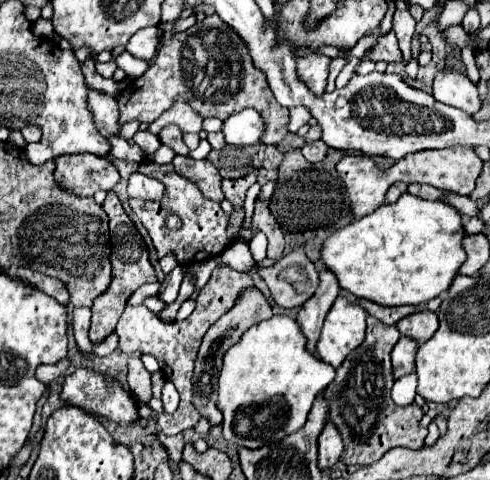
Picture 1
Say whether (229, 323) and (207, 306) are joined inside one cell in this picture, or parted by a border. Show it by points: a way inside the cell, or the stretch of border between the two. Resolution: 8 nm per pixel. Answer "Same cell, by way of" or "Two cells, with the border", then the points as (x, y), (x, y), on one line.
Two cells, with the border (195, 366), (202, 340), (210, 326), (232, 308), (235, 304), (235, 299), (237, 299), (239, 293), (245, 287), (252, 287), (254, 285)

